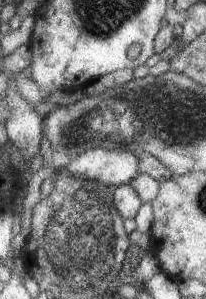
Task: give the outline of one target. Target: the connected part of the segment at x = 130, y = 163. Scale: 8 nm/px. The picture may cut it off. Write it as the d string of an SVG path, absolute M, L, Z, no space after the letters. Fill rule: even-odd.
M97 147L86 150L67 164L68 172L117 188L130 183L140 174L140 158L131 151L107 150Z

